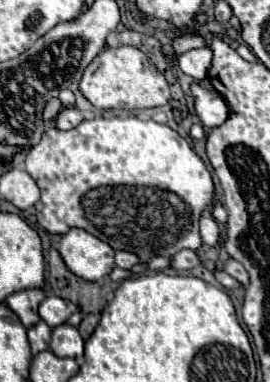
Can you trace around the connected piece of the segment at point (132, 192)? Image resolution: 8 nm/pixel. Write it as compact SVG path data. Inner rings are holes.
M135 115L129 117L113 117L113 119L103 119L103 117L95 117L91 121L81 121L75 129L71 131L59 131L59 129L47 129L43 133L43 139L29 151L27 159L25 159L25 171L35 179L35 183L41 189L41 199L35 203L37 209L37 223L47 229L49 233L57 233L63 235L67 229L79 227L85 229L89 233L95 233L95 237L99 237L101 241L107 241L115 251L123 249L123 251L131 251L135 253L141 261L147 261L155 255L163 255L163 257L173 257L175 253L179 253L181 249L193 249L197 251L201 247L201 237L199 237L199 217L203 213L203 209L207 205L213 203L215 197L215 187L213 187L213 179L211 173L207 171L203 159L191 149L191 145L171 127L167 125L159 125L153 119L149 121L141 121Z

